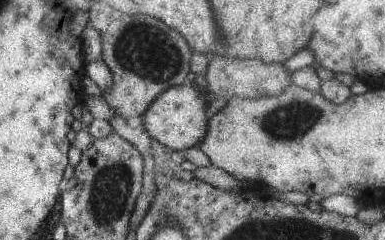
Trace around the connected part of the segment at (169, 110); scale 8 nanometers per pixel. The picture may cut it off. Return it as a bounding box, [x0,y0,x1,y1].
[144,84,209,153]

